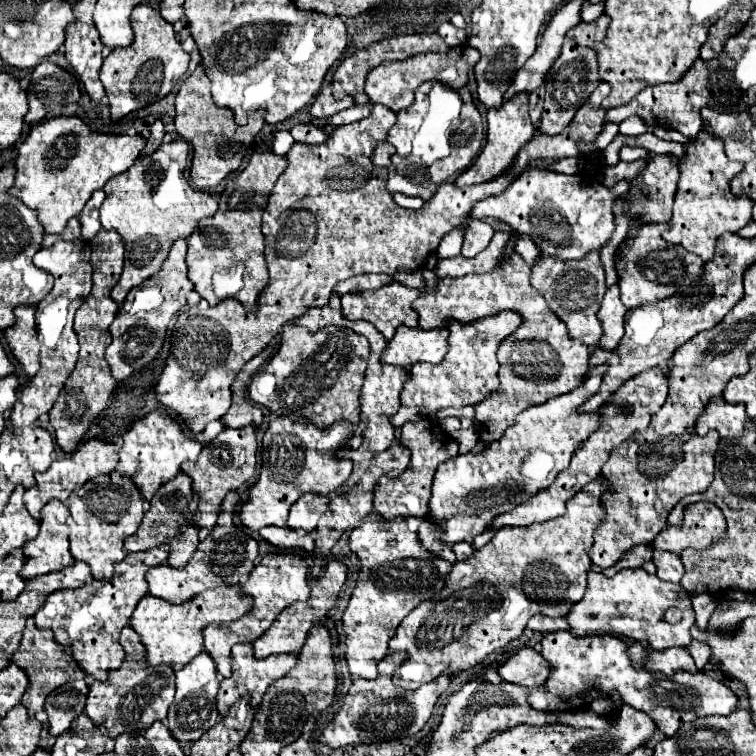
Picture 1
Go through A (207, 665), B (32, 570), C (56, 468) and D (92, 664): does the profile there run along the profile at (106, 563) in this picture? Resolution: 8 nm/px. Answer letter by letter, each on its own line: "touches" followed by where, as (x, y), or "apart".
A: apart
B: touches (68, 532)
C: touches (87, 481)
D: touches (101, 579)

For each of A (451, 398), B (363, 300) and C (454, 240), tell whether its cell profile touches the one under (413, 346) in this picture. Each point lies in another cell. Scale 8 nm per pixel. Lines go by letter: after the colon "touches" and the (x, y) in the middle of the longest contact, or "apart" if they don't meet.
A: touches (443, 354)
B: touches (403, 325)
C: apart

